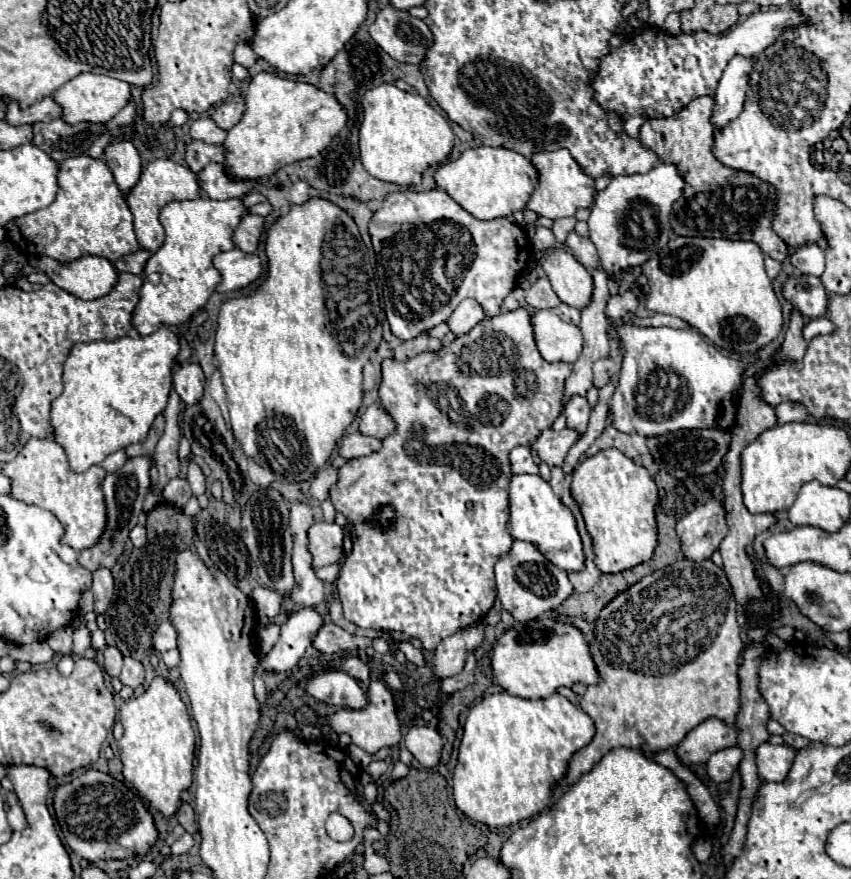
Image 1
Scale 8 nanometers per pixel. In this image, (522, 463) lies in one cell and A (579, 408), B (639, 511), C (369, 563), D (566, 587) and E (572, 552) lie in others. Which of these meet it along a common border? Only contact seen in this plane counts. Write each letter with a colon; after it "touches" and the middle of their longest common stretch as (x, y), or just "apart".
A: apart
B: apart
C: touches (509, 453)
D: apart
E: touches (525, 473)

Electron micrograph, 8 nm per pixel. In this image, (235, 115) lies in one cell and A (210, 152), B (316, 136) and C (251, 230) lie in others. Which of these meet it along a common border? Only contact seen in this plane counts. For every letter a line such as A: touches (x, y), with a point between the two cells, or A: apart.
A: apart
B: touches (241, 117)
C: apart

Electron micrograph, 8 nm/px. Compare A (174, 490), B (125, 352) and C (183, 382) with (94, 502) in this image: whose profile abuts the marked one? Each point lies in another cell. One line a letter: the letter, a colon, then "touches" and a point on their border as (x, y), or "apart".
A: apart
B: touches (68, 460)
C: apart

